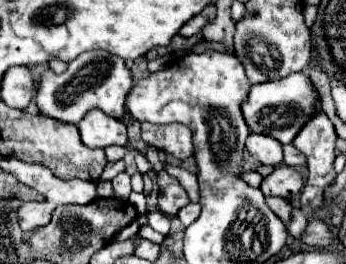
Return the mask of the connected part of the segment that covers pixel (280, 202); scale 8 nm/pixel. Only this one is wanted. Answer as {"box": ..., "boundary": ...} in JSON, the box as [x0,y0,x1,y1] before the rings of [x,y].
{"box":[266,199,294,225],"boundary":[[[266,199],[266,203],[268,203],[268,207],[288,225],[290,223],[290,219],[292,219],[292,211],[294,211],[294,207],[286,201],[286,199]]]}

